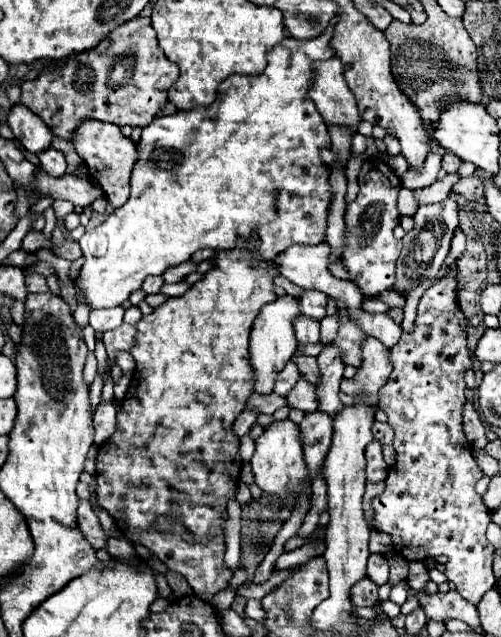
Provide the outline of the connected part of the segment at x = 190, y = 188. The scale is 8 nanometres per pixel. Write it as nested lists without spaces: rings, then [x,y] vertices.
[[[333,26],[327,28],[327,32],[323,32],[321,36],[307,40],[307,42],[299,42],[299,40],[283,40],[281,44],[277,44],[275,48],[271,48],[271,52],[267,54],[267,68],[263,74],[259,76],[229,76],[227,80],[223,80],[223,84],[219,86],[217,92],[217,100],[211,106],[205,108],[193,108],[187,112],[175,112],[169,116],[159,116],[155,118],[147,128],[143,128],[141,132],[141,140],[137,142],[137,162],[135,168],[131,172],[131,196],[129,200],[113,210],[107,220],[97,226],[95,230],[89,230],[83,234],[81,238],[81,250],[85,256],[85,264],[81,268],[81,276],[79,276],[79,284],[85,290],[85,298],[89,302],[91,308],[113,308],[119,306],[121,302],[125,302],[129,298],[131,292],[139,290],[143,280],[151,274],[163,274],[165,268],[169,266],[177,266],[181,262],[187,262],[197,250],[209,248],[209,250],[225,250],[225,248],[233,248],[235,240],[239,236],[247,238],[253,230],[259,232],[259,240],[261,240],[261,254],[267,258],[273,258],[275,254],[283,252],[285,248],[293,246],[293,244],[319,244],[323,240],[323,224],[327,218],[327,196],[331,196],[331,192],[327,192],[327,166],[323,164],[319,150],[323,146],[327,146],[327,126],[323,124],[323,118],[319,116],[313,100],[307,98],[307,86],[311,80],[311,64],[313,60],[327,60],[333,56],[331,48],[329,48],[329,38],[331,38]]]

